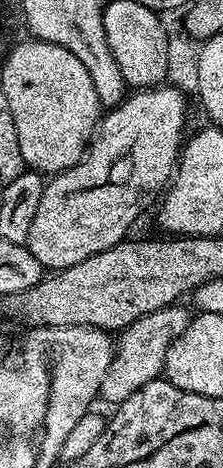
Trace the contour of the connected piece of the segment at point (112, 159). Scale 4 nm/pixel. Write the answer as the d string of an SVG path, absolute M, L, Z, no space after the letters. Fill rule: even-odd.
M170 85L134 90L120 105L107 109L82 159L72 168L53 175L43 185L40 205L36 207L25 246L47 271L72 268L80 264L80 260L88 260L88 256L96 256L96 252L104 252L123 241L133 228L142 205L171 181L184 146L182 129L186 126L186 98Z

